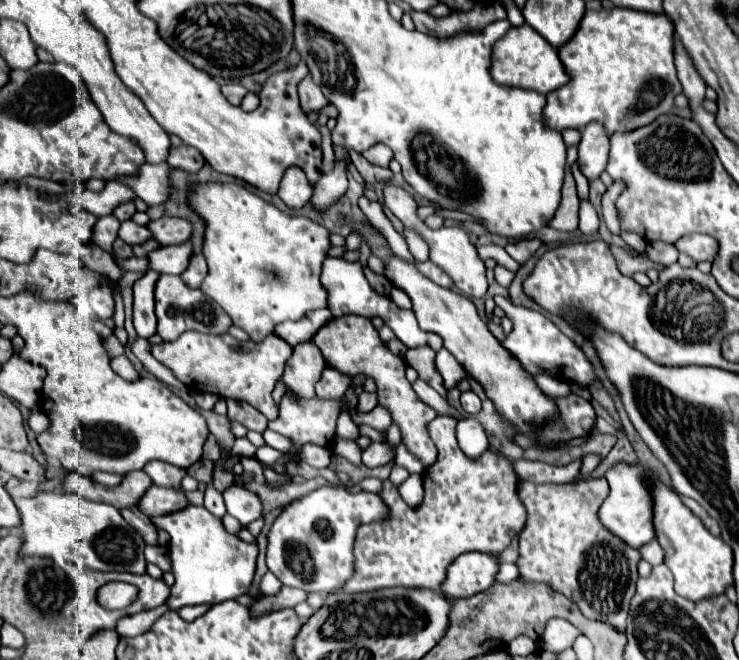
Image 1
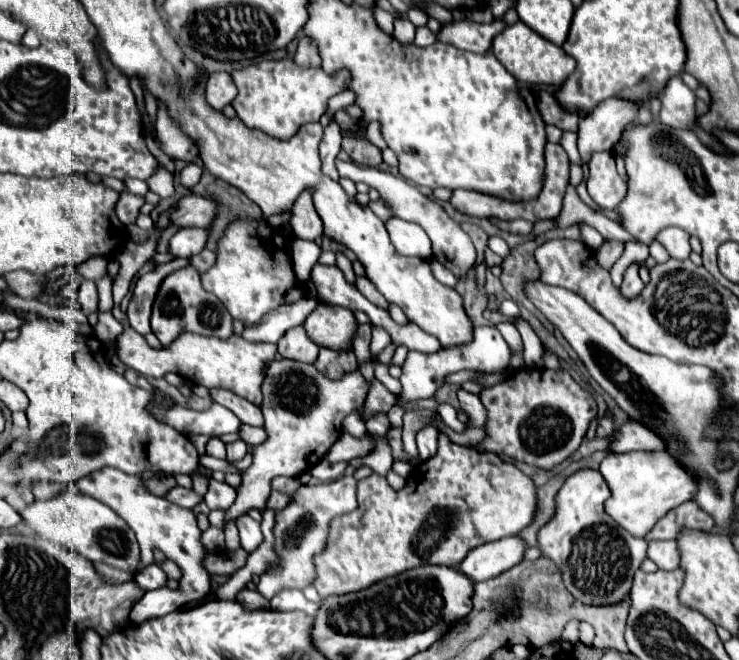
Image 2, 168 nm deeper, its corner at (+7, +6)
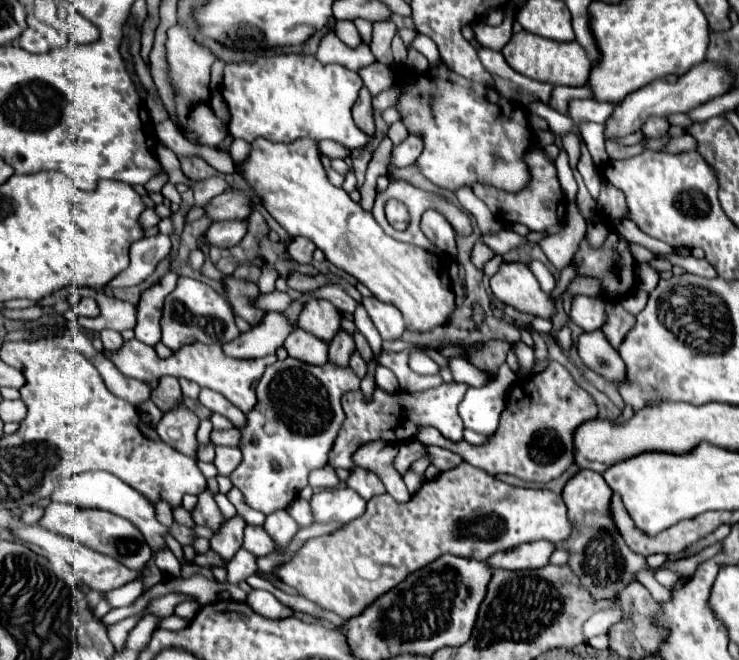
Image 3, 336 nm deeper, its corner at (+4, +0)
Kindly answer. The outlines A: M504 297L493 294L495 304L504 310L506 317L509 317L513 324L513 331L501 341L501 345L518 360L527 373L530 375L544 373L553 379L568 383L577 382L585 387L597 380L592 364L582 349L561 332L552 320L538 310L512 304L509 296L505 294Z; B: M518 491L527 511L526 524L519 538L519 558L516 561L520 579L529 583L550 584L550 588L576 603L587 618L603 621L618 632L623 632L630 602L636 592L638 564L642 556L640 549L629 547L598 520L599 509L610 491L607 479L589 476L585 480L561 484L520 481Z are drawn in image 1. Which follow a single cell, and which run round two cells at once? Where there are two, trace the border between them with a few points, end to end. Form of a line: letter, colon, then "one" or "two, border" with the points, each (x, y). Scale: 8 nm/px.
A: one
B: one

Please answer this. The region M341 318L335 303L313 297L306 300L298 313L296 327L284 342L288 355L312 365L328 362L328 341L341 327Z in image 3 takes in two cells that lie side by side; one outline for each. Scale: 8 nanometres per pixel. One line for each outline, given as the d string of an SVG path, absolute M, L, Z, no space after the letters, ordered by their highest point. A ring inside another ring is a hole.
M312 297L302 303L296 327L303 328L323 342L328 342L341 327L341 318L342 314L335 303Z
M293 327L284 347L289 356L307 364L323 365L328 362L328 342L323 342L303 328Z

